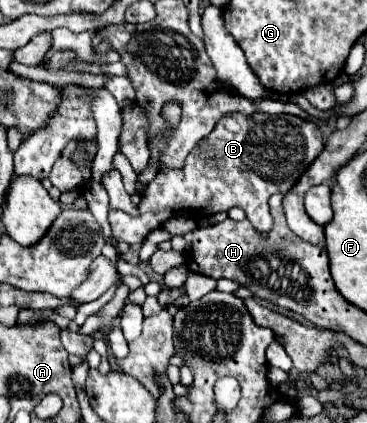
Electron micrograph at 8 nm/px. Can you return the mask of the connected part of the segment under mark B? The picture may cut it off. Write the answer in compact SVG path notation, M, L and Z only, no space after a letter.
M229 113L225 115L209 137L201 139L201 143L189 153L183 169L165 169L161 171L145 189L145 195L139 203L139 217L129 217L123 211L111 210L108 214L109 225L113 229L113 237L125 243L143 243L143 239L165 221L173 217L189 217L189 215L215 215L221 211L229 211L233 207L241 207L257 231L269 231L273 227L273 219L269 213L269 197L273 193L283 193L293 189L299 177L307 171L309 163L323 151L321 131L315 123L307 119L299 119L295 115L241 115Z

